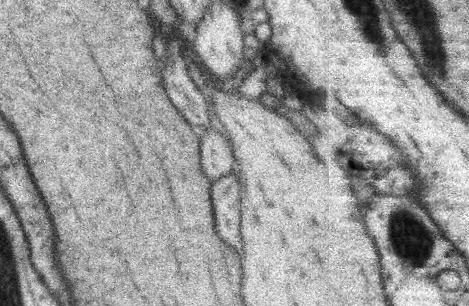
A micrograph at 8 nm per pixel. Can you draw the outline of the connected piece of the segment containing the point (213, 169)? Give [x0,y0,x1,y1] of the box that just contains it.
[198,127,235,183]

